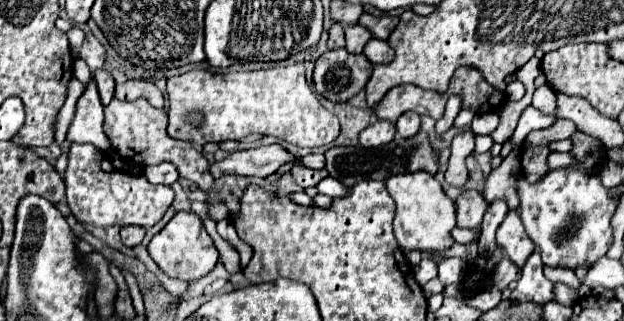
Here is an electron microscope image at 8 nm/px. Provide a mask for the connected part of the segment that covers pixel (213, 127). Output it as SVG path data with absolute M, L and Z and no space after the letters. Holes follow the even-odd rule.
M302 63L248 73L188 71L184 75L168 79L168 99L170 137L198 143L200 146L208 141L220 143L240 140L250 133L260 133L274 135L276 139L298 147L316 147L332 143L332 139L336 139L340 133L338 119L330 111L326 111L310 91L304 79ZM308 107L312 107L312 111ZM190 113L202 115L200 127L182 121L182 117L188 117Z

